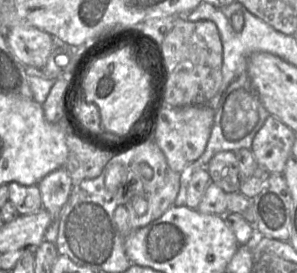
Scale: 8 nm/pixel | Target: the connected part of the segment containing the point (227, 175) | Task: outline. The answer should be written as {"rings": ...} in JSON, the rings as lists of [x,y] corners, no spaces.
{"rings":[[[224,151],[214,155],[207,165],[207,171],[212,182],[226,194],[239,192],[241,181],[234,151]]]}

